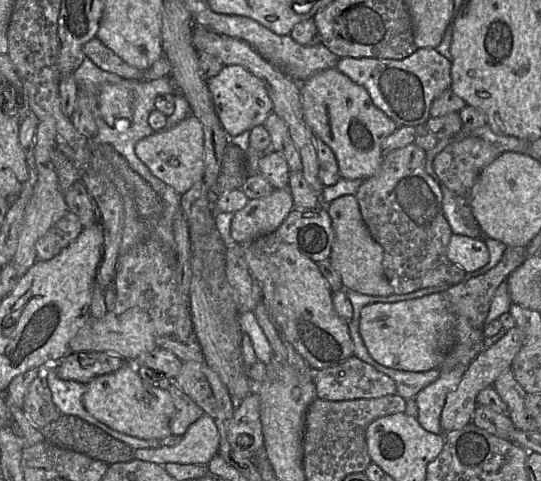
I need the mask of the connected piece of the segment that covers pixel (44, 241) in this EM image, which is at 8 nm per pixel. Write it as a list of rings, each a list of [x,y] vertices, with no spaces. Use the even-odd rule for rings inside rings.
[[[68,210],[43,236],[35,243],[36,259],[46,261],[71,244],[84,227],[78,216]]]

